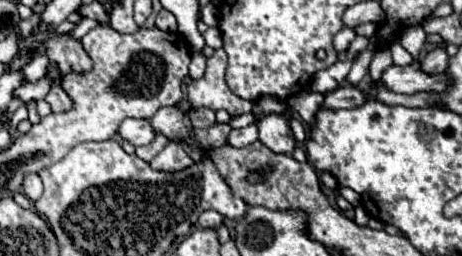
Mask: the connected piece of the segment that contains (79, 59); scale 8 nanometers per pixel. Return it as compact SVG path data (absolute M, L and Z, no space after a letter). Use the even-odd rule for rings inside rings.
M55 34L51 38L45 38L41 42L41 48L49 58L49 66L57 64L59 76L65 76L69 72L83 74L93 68L93 60L87 56L81 40L69 34Z

